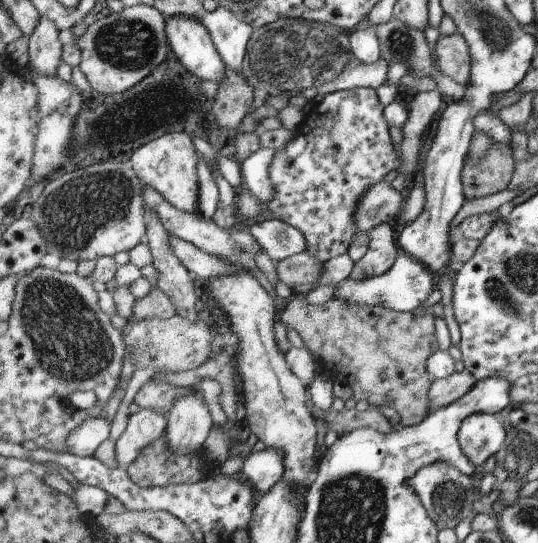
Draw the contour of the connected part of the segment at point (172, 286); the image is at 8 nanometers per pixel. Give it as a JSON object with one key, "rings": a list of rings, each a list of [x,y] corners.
{"rings":[[[153,212],[149,224],[146,225],[145,239],[148,241],[149,248],[151,248],[151,256],[153,256],[152,265],[157,272],[155,282],[157,287],[161,289],[161,292],[165,292],[167,298],[171,300],[171,304],[175,306],[176,314],[193,322],[198,318],[197,314],[201,307],[199,299],[195,295],[195,284],[193,283],[195,277],[177,260],[177,256],[171,252],[169,236],[170,234],[167,230],[161,226],[157,213]]]}

